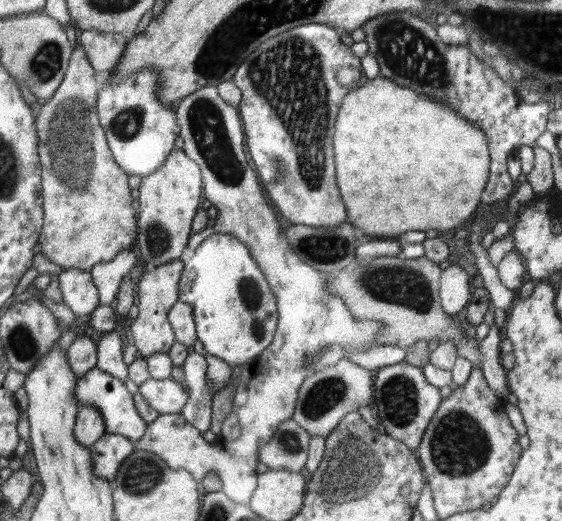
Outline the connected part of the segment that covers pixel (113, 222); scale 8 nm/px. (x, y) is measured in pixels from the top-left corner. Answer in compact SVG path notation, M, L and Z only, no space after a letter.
M78 37L63 80L35 120L43 197L43 227L37 243L50 262L62 268L86 272L97 264L112 261L120 250L130 249L137 239L138 229L137 214L131 206L133 200L128 186L129 175L114 161L104 128L99 124L97 101L100 85L96 83L94 75L95 69L88 61Z

